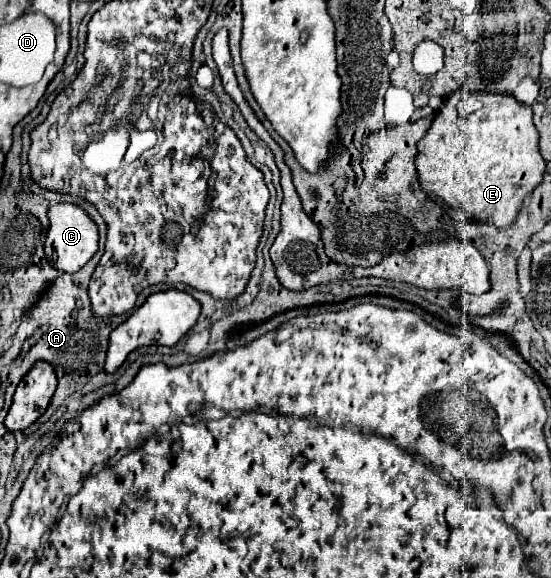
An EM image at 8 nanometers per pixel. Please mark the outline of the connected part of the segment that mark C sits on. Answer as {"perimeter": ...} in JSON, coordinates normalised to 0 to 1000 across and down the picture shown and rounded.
{"perimeter":[[[103,351],[89,362],[89,403],[82,417],[82,445],[85,452],[114,472],[140,472],[180,431],[180,396],[172,382],[132,351]]]}

